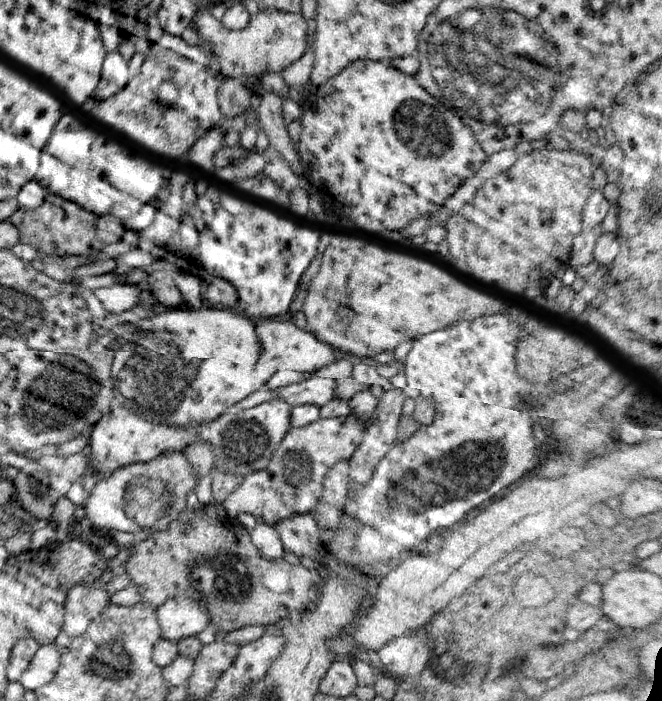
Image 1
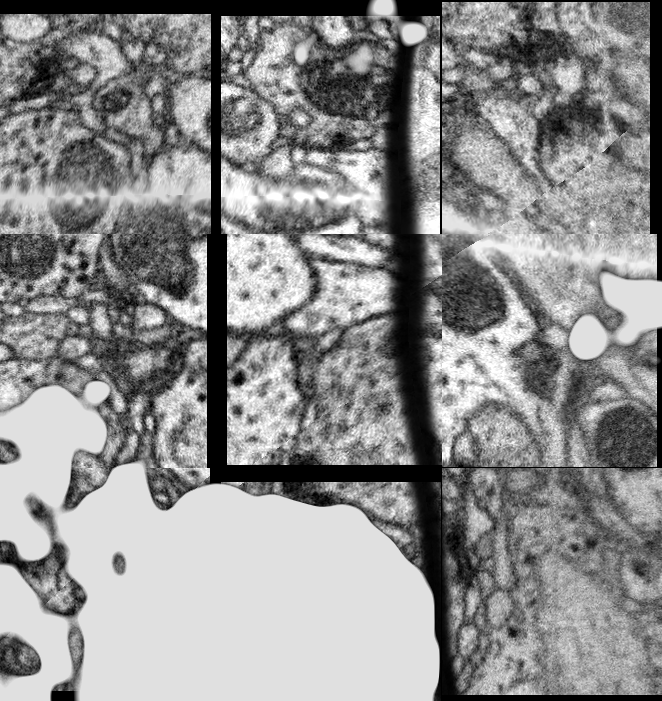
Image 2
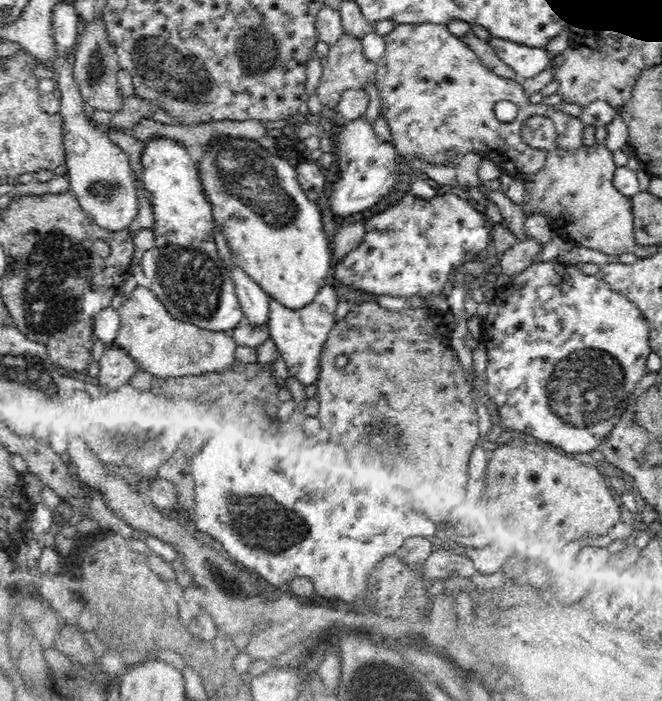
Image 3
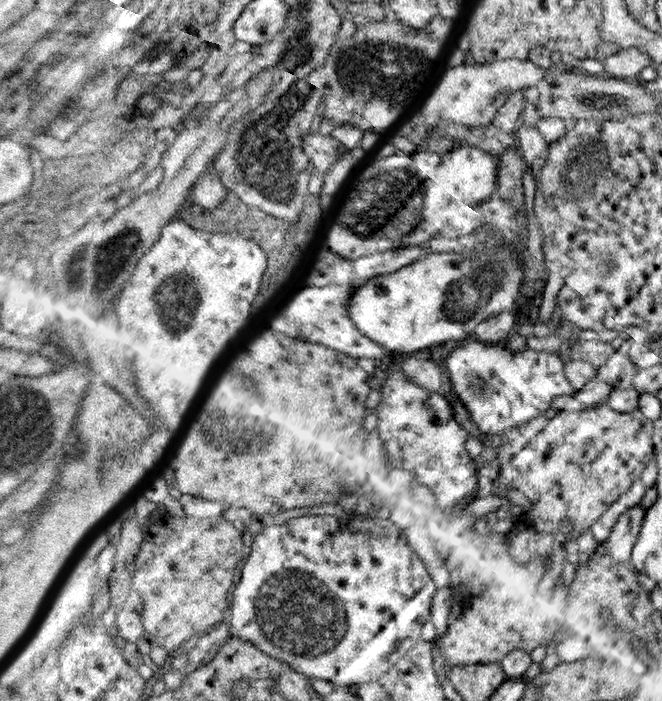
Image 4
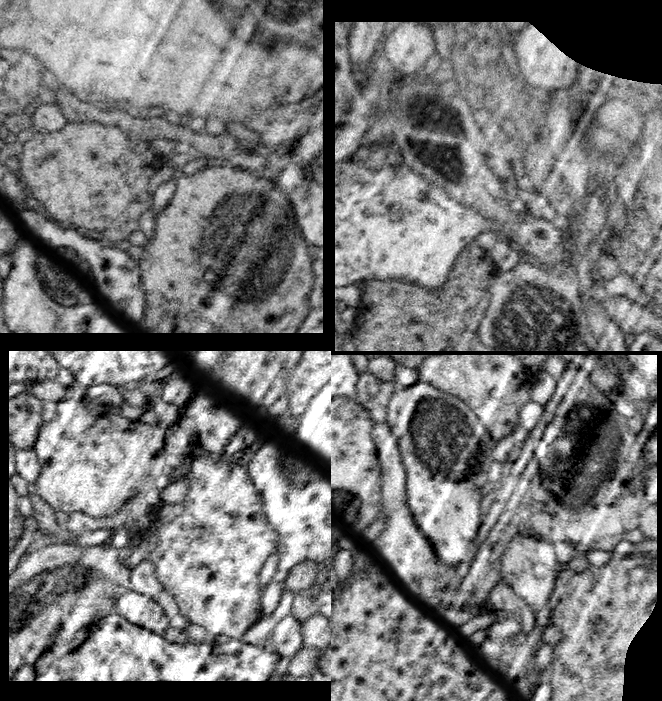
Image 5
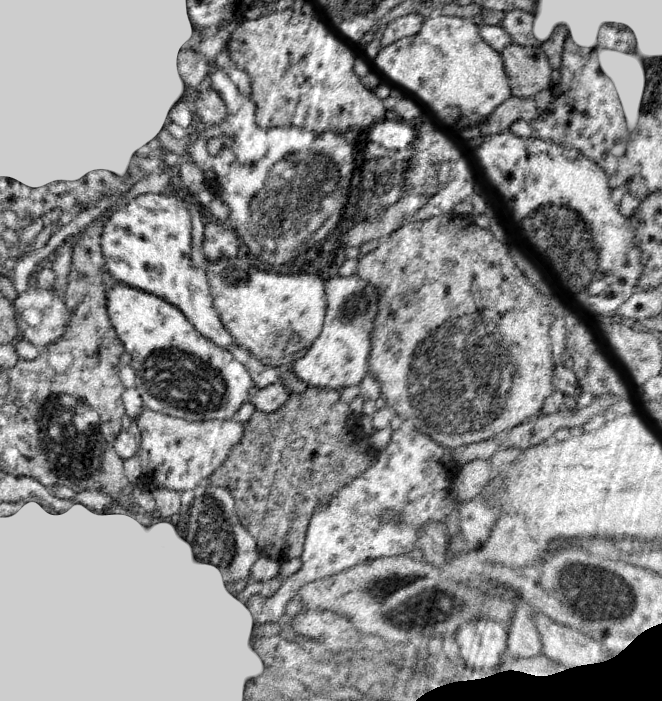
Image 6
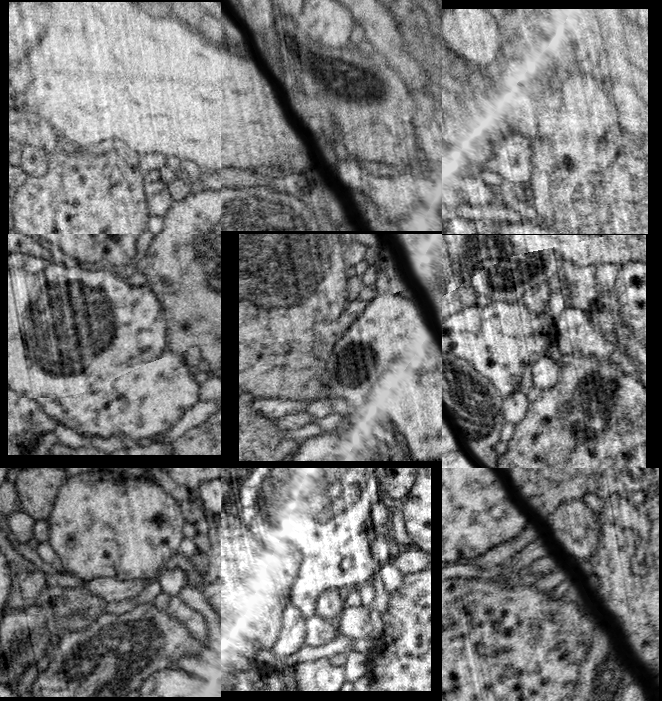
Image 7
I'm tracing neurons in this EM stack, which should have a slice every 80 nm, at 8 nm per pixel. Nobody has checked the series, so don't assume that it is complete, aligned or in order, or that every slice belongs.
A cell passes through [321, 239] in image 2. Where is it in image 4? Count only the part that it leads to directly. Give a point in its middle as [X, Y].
[375, 266]

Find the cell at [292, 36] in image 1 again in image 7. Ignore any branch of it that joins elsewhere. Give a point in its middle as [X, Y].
[104, 525]

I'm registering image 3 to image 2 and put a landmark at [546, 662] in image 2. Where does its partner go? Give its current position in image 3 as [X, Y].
[617, 646]

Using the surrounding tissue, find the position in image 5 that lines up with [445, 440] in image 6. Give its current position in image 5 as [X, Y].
[291, 201]

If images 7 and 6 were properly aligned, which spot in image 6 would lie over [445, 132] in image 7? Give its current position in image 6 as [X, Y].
[314, 648]

